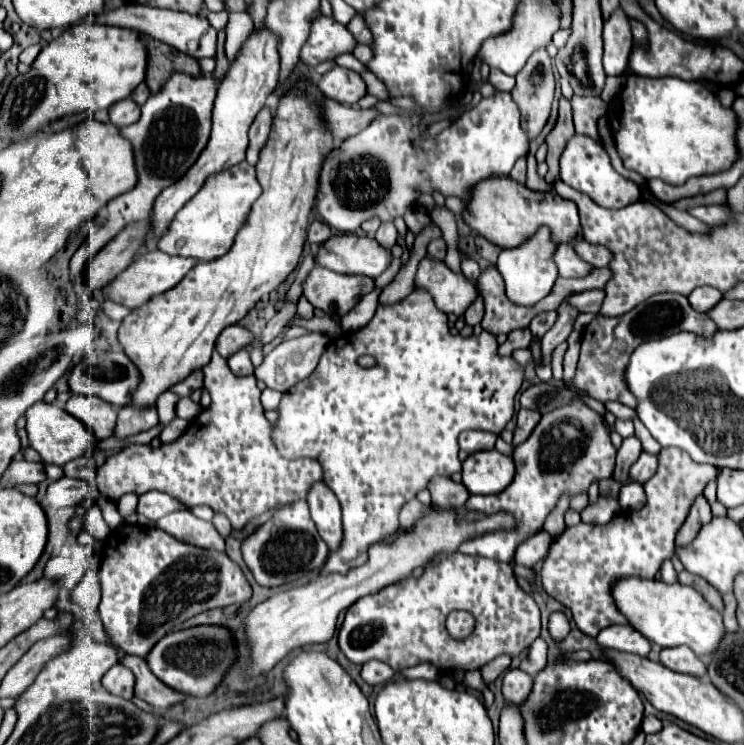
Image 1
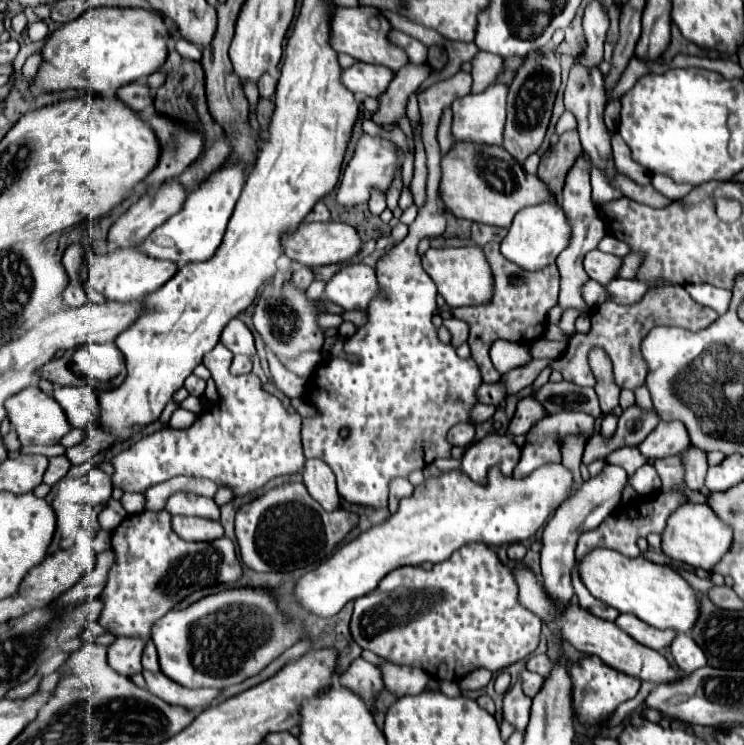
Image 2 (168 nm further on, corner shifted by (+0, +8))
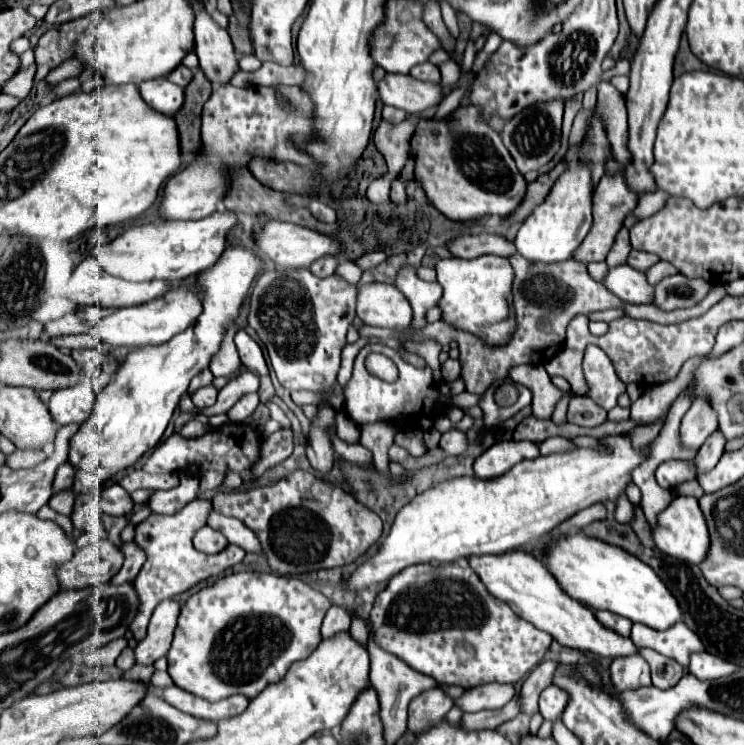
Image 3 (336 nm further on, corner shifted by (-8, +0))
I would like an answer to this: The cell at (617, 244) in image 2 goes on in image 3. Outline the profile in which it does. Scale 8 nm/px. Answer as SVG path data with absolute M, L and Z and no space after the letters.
M631 250L629 258L627 258L627 264L633 266L635 270L641 270L641 272L645 272L655 262L659 262L659 256L649 254L649 252L639 252L639 250Z

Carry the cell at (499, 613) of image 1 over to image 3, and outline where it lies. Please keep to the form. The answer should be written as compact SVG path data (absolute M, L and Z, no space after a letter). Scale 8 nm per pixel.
M455 560L455 564L439 566L417 564L415 568L405 568L403 572L399 572L399 576L393 576L387 582L385 590L377 594L369 622L373 630L373 640L379 648L399 656L413 670L433 676L439 686L461 686L465 690L489 682L513 684L521 680L537 664L543 662L553 642L547 632L515 616L515 612L507 604L503 604L503 600L487 594L487 588L469 566L469 560Z

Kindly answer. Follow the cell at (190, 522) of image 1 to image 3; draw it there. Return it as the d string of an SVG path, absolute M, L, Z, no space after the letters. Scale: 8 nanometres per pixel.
M209 526L199 528L199 530L195 532L195 536L193 536L193 546L195 546L199 552L203 552L203 554L217 554L217 552L221 552L227 544L229 544L227 538L225 538L221 532L217 532L217 530L209 528Z

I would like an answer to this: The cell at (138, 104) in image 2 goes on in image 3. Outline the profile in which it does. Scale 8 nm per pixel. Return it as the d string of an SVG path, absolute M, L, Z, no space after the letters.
M167 78L147 80L139 84L141 98L161 114L175 114L183 104L183 88L169 82Z

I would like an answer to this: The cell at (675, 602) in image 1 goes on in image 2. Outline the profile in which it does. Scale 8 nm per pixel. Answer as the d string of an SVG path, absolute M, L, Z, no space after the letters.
M593 548L577 562L577 570L585 588L595 598L617 608L619 612L635 614L653 628L675 628L677 632L687 634L699 616L699 600L695 590L669 566L653 564L643 556L627 558L617 550Z

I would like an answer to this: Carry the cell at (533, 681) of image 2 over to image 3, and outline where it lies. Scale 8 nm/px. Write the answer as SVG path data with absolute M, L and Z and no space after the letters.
M555 684L547 686L539 696L539 712L543 714L545 720L551 722L555 722L561 716L565 704L567 704L567 694L561 688L555 688Z

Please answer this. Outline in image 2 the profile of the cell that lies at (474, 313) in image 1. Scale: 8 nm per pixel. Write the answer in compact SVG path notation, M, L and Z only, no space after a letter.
M443 320L443 326L451 332L451 346L453 348L459 348L467 340L469 328L467 328L465 322L447 322L447 320Z

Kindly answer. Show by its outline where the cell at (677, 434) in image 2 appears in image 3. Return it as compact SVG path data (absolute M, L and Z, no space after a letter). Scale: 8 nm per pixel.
M697 400L687 414L681 420L679 426L679 440L683 448L699 450L707 436L711 436L717 430L717 416L711 410L709 404L703 404L703 400Z

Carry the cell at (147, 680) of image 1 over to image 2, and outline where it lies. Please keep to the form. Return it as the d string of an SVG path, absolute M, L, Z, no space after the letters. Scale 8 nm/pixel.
M143 670L143 676L147 680L147 690L153 692L157 698L165 700L167 704L177 704L183 708L207 708L211 706L217 698L219 698L219 690L215 688L199 688L199 690L191 690L185 688L173 680L169 680L163 672L149 672Z

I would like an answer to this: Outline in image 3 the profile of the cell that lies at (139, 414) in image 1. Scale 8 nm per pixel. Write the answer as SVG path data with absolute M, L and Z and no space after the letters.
M65 462L61 468L59 468L59 472L57 472L57 476L55 476L55 484L53 484L53 492L57 492L57 490L63 490L63 488L69 488L71 484L73 484L73 480L75 480L75 466L71 464L71 462Z

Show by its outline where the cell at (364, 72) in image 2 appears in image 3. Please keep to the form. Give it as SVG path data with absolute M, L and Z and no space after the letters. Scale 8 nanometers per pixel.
M385 74L377 84L377 90L383 104L401 108L407 114L417 114L441 100L439 84L421 84L403 74Z

